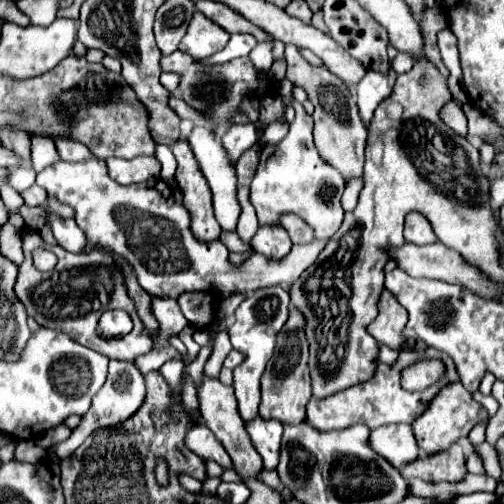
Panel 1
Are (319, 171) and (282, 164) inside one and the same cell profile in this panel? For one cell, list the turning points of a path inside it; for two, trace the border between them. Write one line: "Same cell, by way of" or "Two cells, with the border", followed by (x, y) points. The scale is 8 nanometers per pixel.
Same cell, by way of (318, 172)

